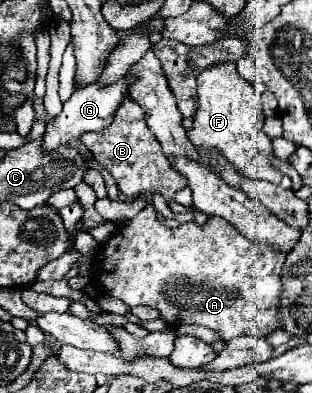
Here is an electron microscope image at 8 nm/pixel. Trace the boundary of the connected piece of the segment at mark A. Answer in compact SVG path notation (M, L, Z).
M140 211L134 219L130 219L130 223L126 227L120 227L118 233L114 233L102 247L100 253L96 255L94 263L96 263L96 275L98 275L98 283L100 287L110 295L116 297L120 301L124 301L128 307L134 305L148 305L154 307L162 313L162 319L172 325L172 327L180 327L180 325L202 325L208 327L212 331L218 331L222 335L224 341L228 341L230 337L238 337L238 335L256 335L256 337L266 337L270 331L278 329L278 295L280 295L280 271L284 265L286 253L278 249L278 245L274 243L258 243L258 241L250 241L250 237L246 237L244 233L240 233L238 229L234 229L234 225L230 225L226 219L222 217L210 217L208 223L204 227L198 227L194 221L190 223L182 223L178 229L170 229L164 223L158 223L154 211Z

